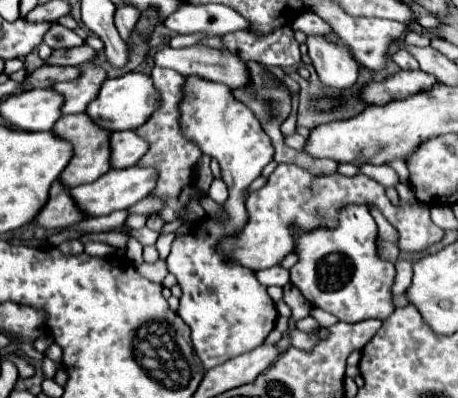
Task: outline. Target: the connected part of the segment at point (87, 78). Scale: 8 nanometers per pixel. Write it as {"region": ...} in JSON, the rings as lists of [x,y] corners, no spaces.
{"region":[[[94,63],[80,65],[80,77],[70,83],[58,83],[52,89],[58,89],[66,97],[66,105],[62,107],[64,115],[82,113],[86,107],[98,97],[102,83],[106,81],[106,71]]]}

